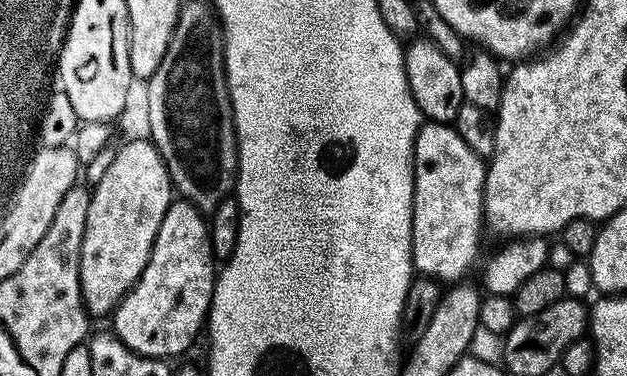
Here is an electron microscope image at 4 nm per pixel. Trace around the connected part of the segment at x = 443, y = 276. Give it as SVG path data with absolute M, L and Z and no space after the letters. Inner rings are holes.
M436 122L422 123L421 129L417 132L415 146L413 147L413 267L422 276L432 276L438 282L457 282L461 276L477 260L477 247L481 244L481 228L483 232L483 209L485 207L485 169L486 161L459 138L456 127L449 124L438 124Z

